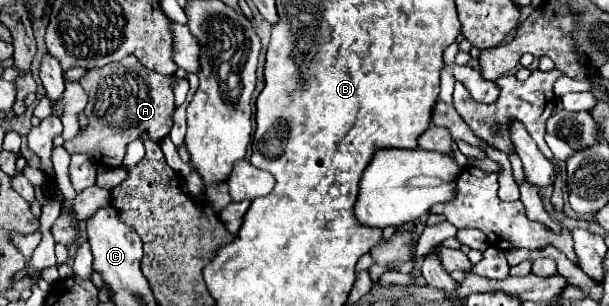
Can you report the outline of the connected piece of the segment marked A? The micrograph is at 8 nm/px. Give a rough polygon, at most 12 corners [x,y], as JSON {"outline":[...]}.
{"outline":[[137,58],[85,72],[89,126],[63,144],[117,168],[171,130],[175,76]]}

